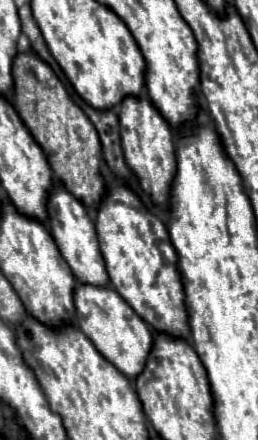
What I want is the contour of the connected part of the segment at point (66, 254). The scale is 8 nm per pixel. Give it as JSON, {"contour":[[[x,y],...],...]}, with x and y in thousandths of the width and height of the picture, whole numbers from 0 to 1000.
{"contour":[[[209,425],[202,443],[194,443],[194,461],[186,461],[186,484],[194,484],[194,511],[186,511],[194,530],[217,548],[240,584],[271,602],[287,630],[326,648],[411,652],[419,616],[411,616],[403,584],[380,561],[380,534],[372,534],[372,516],[364,516],[364,498],[349,489],[349,480],[295,448],[279,448],[248,425]]]}

